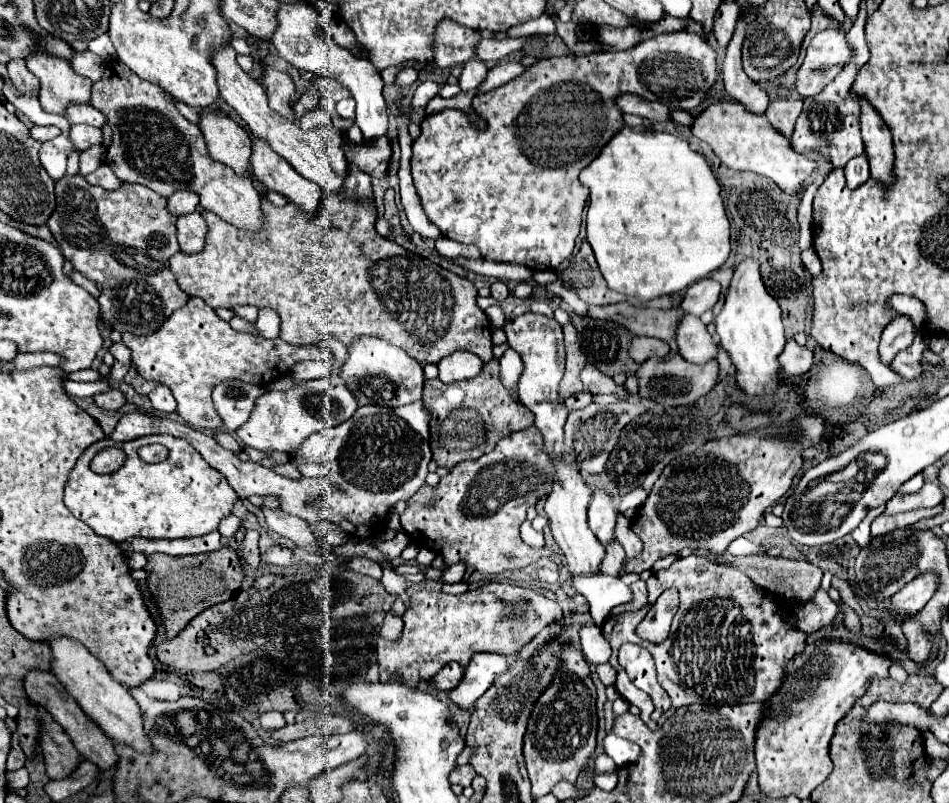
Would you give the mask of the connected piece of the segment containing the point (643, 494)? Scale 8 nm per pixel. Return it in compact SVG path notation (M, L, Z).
M637 487L635 491L627 493L623 499L621 499L621 505L619 505L619 513L625 513L627 509L637 509L645 503L647 499L647 491L643 487Z

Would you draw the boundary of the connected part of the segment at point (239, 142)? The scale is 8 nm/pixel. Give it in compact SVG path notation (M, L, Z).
M205 109L199 115L199 129L215 161L233 167L237 173L247 173L251 139L247 137L245 127L223 113Z

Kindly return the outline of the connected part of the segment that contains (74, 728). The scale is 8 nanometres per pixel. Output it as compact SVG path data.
M31 669L25 677L23 677L23 689L27 693L27 697L33 701L33 703L39 703L43 705L51 715L53 719L65 729L65 733L71 737L75 749L85 757L89 759L91 763L95 763L99 769L109 769L111 765L117 763L117 751L115 751L115 745L113 741L99 729L95 727L87 717L85 713L81 711L81 707L67 695L67 691L55 681L55 677L51 677L51 673L45 673L45 671L39 671L39 669Z

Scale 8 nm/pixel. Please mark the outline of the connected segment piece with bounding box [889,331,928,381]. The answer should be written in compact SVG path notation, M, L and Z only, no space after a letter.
M918 331L913 339L913 345L899 351L895 355L895 359L891 361L891 369L901 375L905 381L913 381L917 377L921 377L921 359L922 354L928 349L928 334L922 331Z

